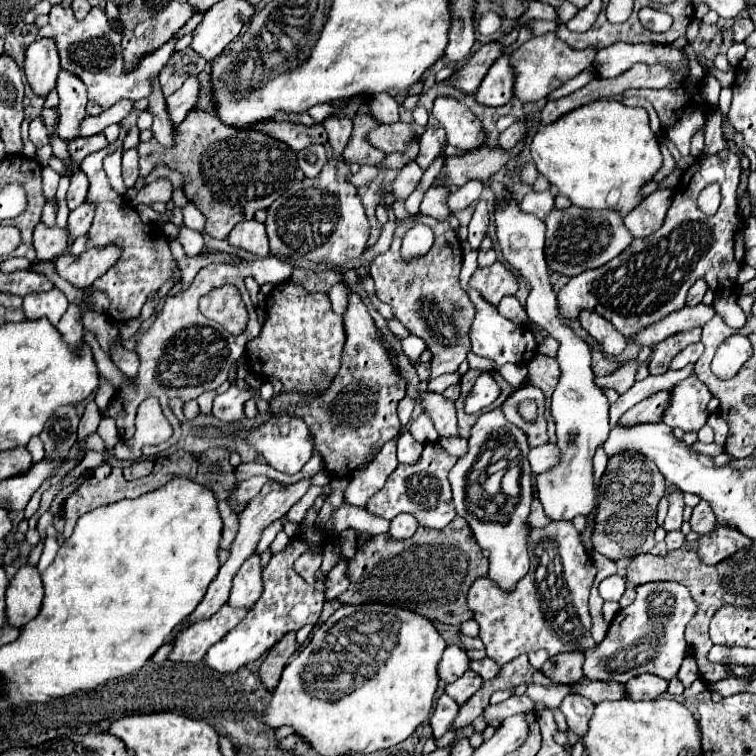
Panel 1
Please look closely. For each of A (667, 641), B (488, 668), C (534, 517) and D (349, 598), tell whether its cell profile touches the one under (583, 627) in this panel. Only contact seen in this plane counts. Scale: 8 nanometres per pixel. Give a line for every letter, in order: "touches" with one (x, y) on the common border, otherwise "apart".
A: touches (593, 649)
B: touches (494, 659)
C: touches (542, 526)
D: touches (468, 592)

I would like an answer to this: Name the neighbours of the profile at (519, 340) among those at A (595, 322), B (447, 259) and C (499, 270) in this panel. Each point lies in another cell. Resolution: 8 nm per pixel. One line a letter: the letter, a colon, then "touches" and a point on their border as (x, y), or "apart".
A: apart
B: touches (469, 300)
C: touches (478, 290)

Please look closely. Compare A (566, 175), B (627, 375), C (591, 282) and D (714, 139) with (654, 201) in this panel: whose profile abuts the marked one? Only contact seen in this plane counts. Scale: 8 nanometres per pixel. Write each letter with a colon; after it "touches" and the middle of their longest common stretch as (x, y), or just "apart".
A: touches (634, 208)
B: apart
C: touches (663, 220)
D: apart

